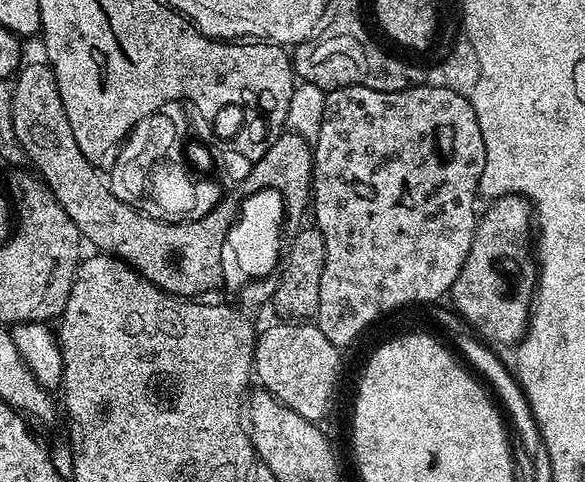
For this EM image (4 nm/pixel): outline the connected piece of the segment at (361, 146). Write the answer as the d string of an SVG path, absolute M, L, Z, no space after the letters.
M425 84L423 86L415 86L409 90L403 90L402 92L378 92L374 88L362 88L361 86L347 86L346 88L327 91L325 115L322 116L321 131L318 132L312 152L312 193L310 195L310 210L311 213L316 213L314 226L315 229L319 230L322 240L326 244L326 260L322 268L322 288L318 288L318 312L316 313L314 322L315 325L319 326L322 336L326 336L326 340L330 340L330 344L334 344L338 348L345 348L344 346L350 345L368 325L377 321L377 311L386 310L396 303L439 302L451 291L454 280L458 280L458 276L462 272L462 264L466 260L466 256L470 252L470 244L474 240L474 232L476 231L476 223L478 221L478 210L475 210L475 206L476 202L478 203L480 177L482 176L482 168L484 167L485 160L486 148L482 140L482 132L478 128L478 116L474 116L472 103L465 95L451 91L450 88L432 87Z

